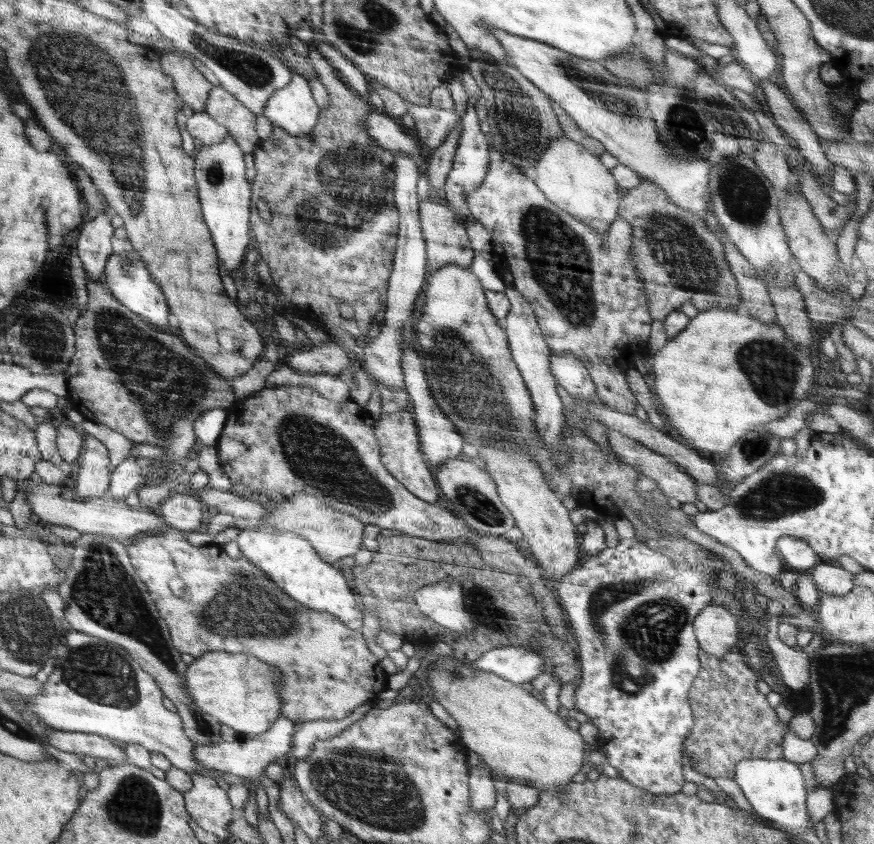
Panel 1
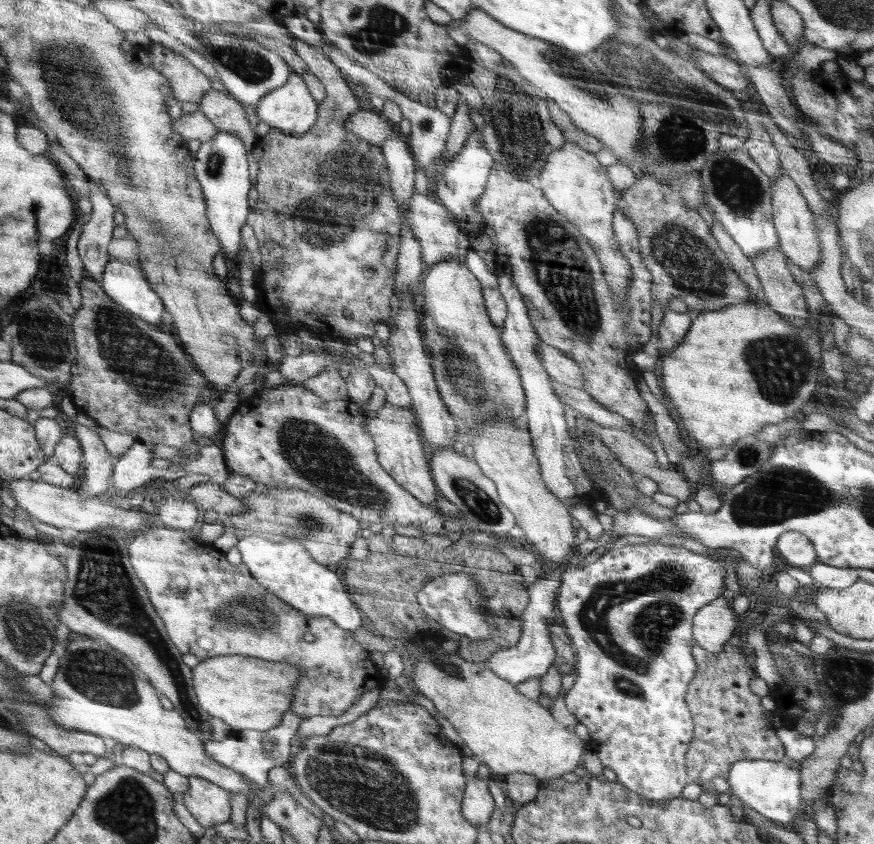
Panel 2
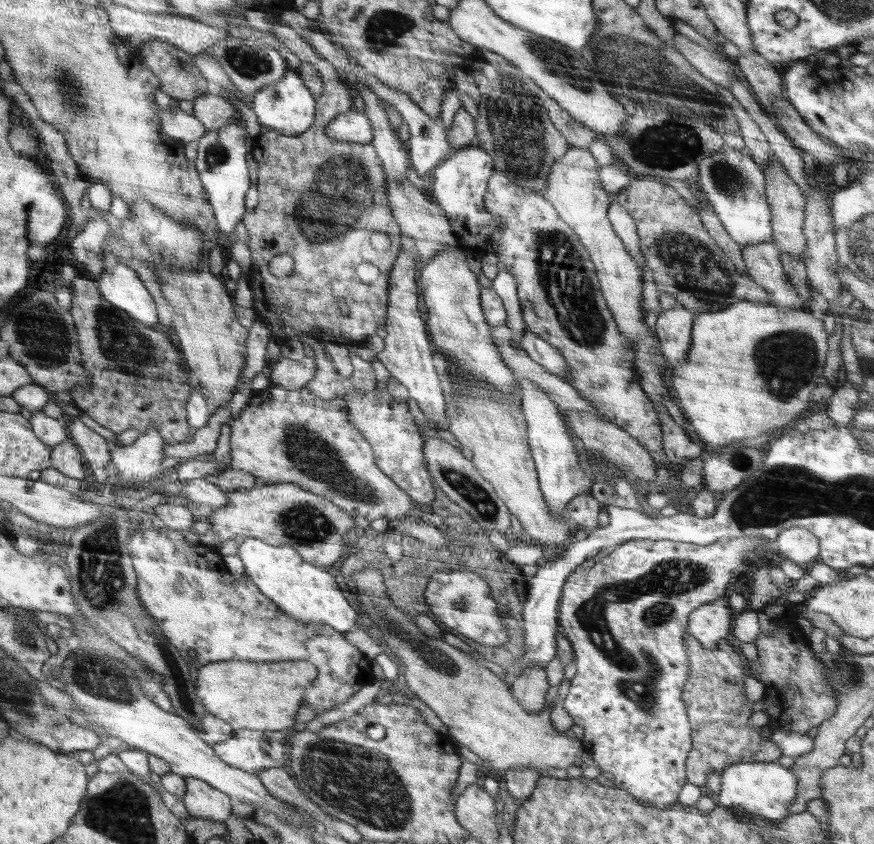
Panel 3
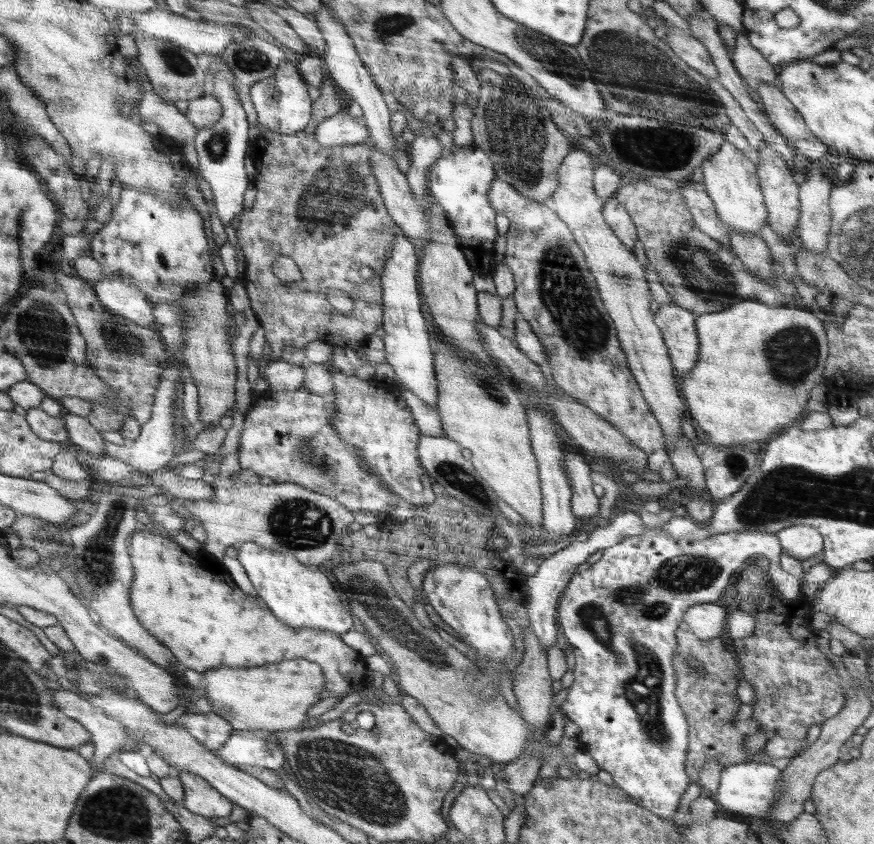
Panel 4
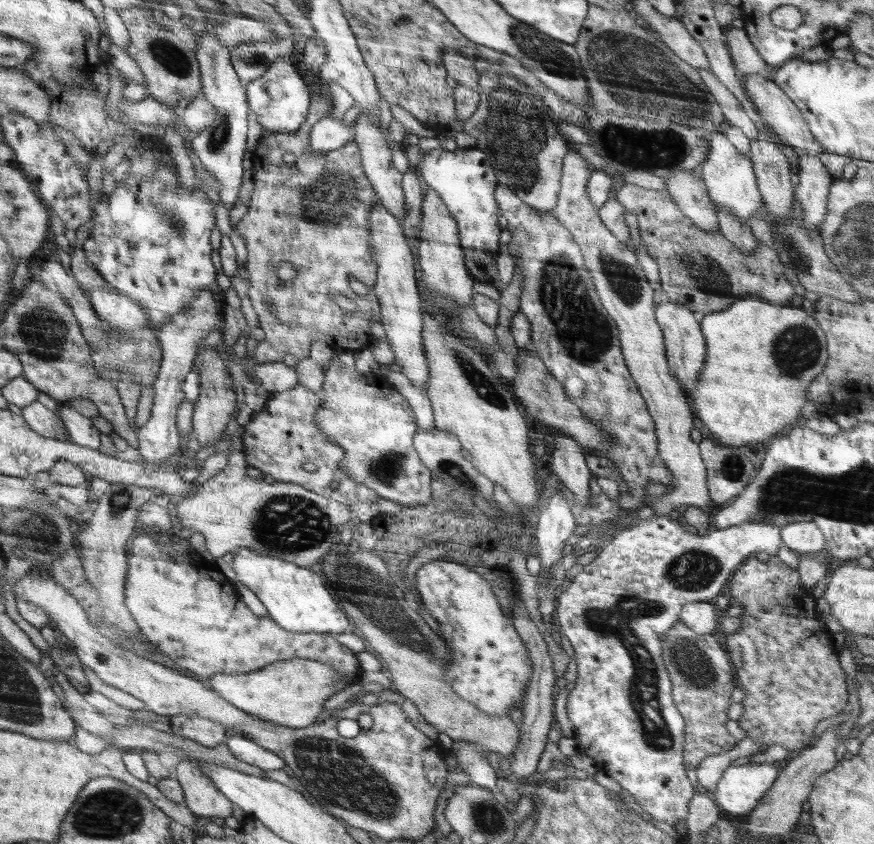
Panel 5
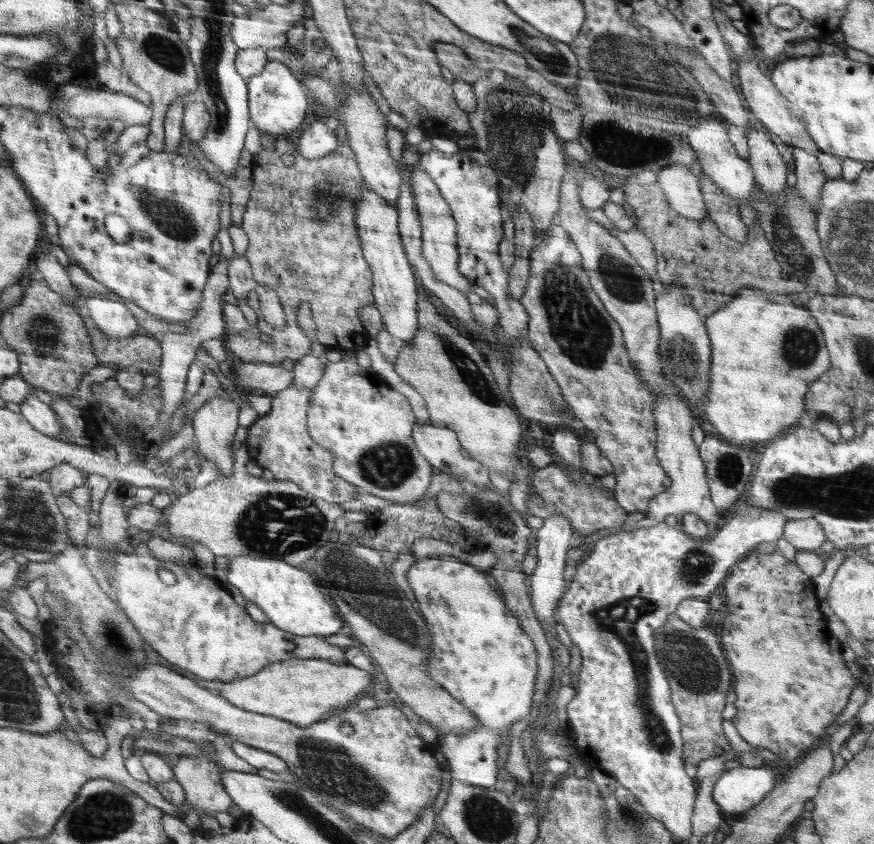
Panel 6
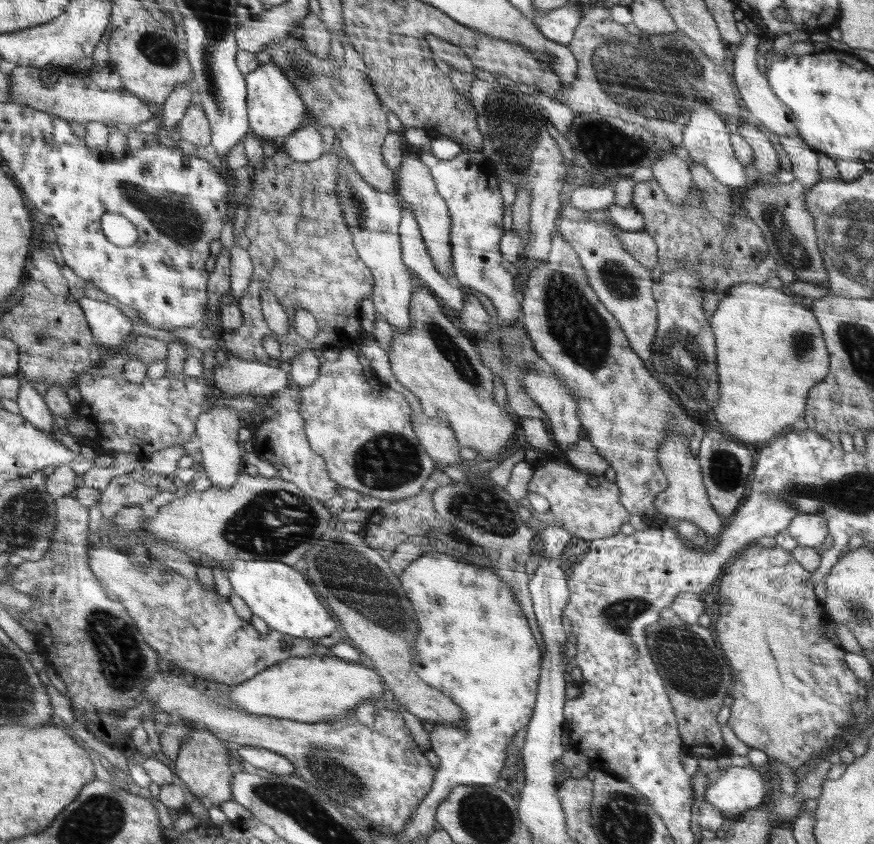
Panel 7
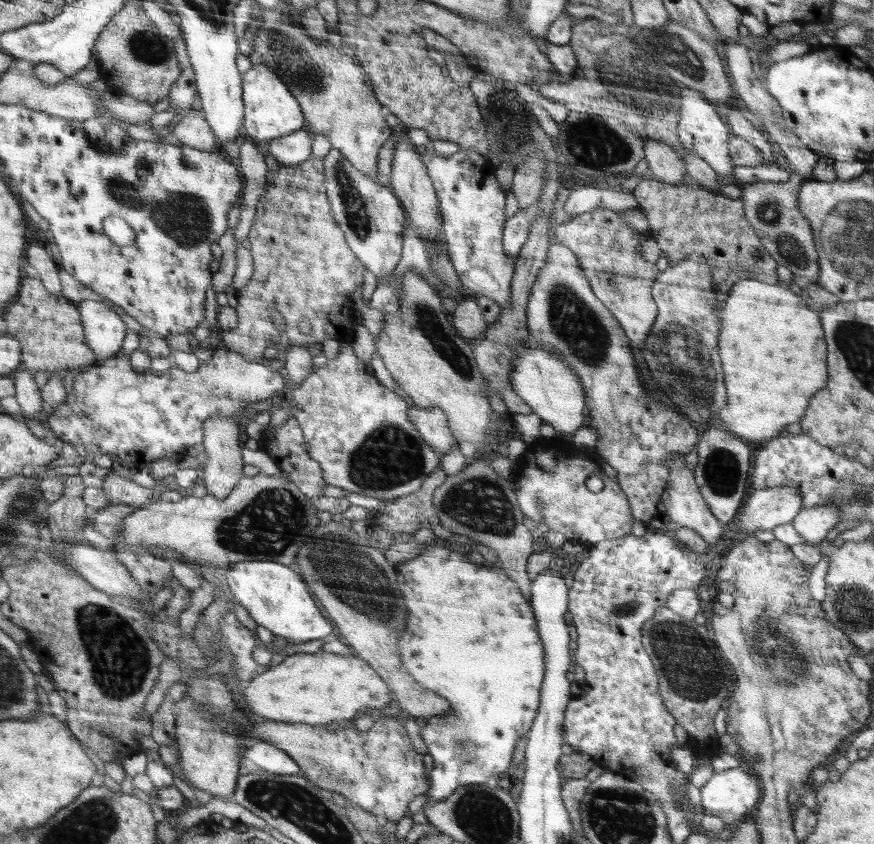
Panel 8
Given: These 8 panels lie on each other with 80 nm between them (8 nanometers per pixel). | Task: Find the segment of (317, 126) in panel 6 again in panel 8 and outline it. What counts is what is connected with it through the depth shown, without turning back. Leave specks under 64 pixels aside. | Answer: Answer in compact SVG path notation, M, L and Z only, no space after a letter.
M305 129L258 144L261 151L271 154L278 165L291 166L312 159L313 138L314 134Z

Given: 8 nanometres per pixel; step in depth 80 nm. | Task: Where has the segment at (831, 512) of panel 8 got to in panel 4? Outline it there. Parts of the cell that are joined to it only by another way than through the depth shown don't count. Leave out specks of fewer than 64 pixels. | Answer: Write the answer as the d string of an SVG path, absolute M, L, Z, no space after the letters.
M789 526L779 530L777 537L783 552L800 561L814 558L824 549L822 535L813 526Z

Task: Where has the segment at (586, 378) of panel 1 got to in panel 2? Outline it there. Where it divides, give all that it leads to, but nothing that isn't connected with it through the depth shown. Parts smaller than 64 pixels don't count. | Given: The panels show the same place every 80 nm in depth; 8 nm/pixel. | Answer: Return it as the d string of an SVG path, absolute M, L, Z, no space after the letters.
M540 340L537 348L537 357L542 364L542 369L552 379L574 388L583 389L585 374L576 360L542 340Z

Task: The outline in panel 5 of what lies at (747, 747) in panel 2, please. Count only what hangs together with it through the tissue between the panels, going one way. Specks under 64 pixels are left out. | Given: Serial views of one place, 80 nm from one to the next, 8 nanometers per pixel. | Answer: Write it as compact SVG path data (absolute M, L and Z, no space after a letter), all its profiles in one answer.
M680 621L664 634L661 655L674 686L674 704L685 722L683 763L687 770L696 770L705 758L728 752L738 744L726 729L727 713L734 704L730 697L737 686L735 669L729 653L722 649L714 636L696 634Z

